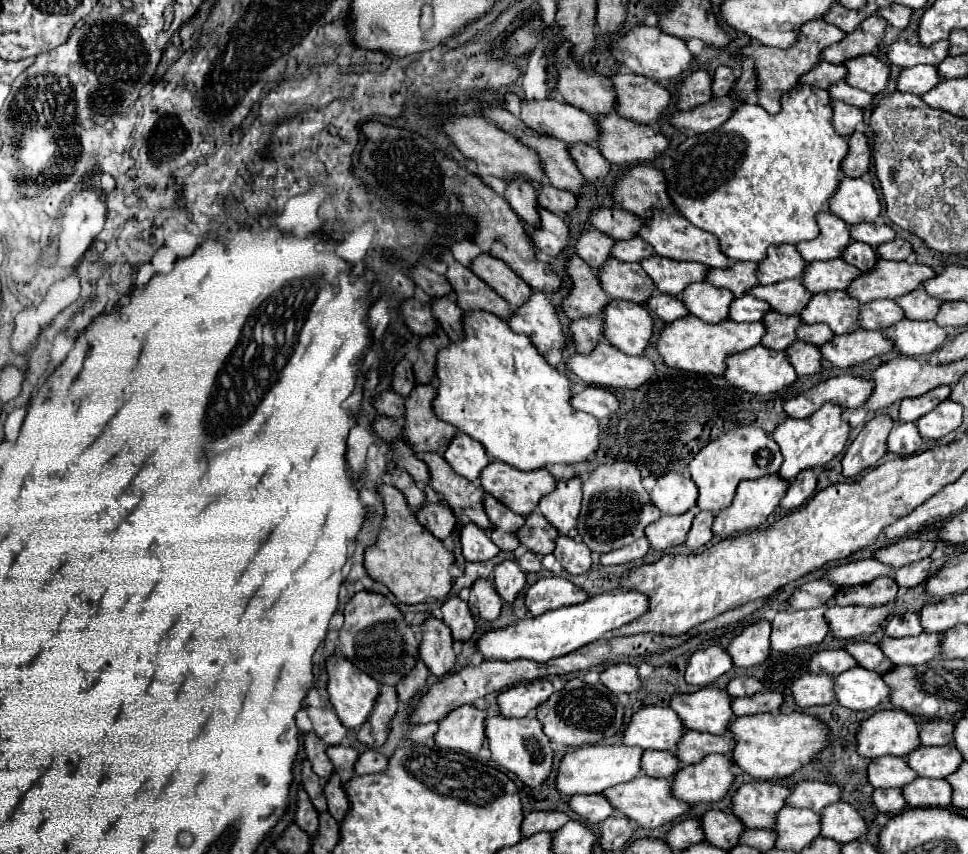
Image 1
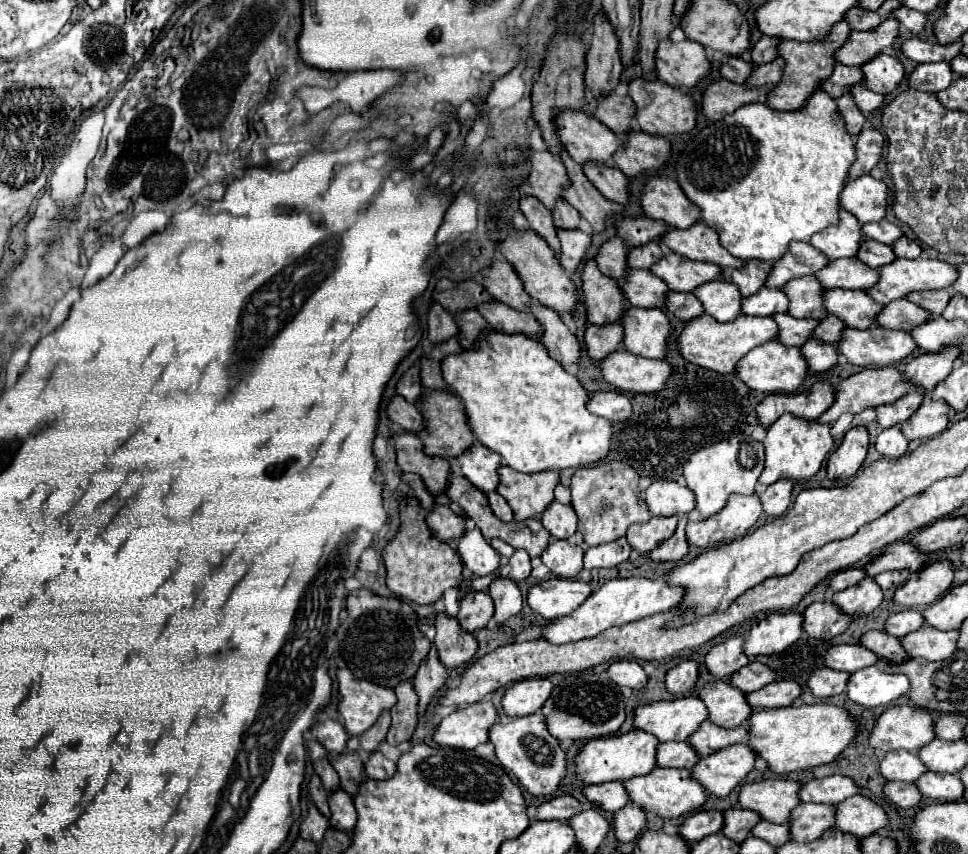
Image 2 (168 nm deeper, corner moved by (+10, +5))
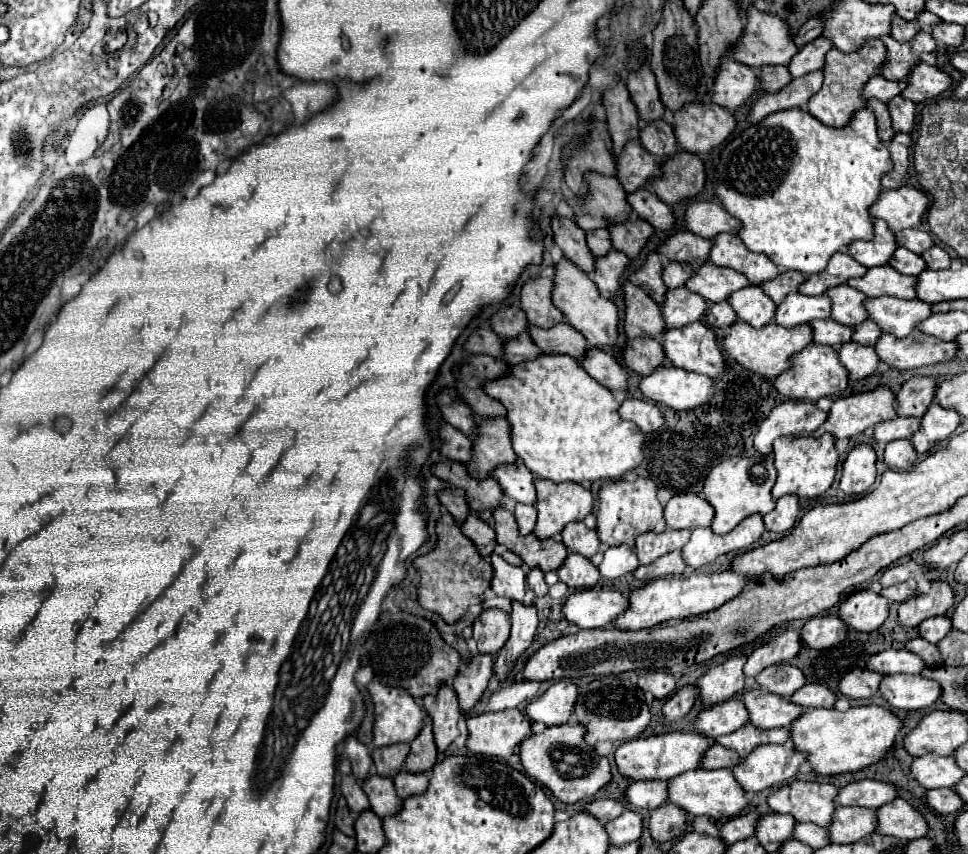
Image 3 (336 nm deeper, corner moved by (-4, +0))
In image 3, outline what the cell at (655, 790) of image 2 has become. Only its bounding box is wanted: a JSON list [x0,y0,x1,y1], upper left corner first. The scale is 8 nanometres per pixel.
[667,769,749,819]

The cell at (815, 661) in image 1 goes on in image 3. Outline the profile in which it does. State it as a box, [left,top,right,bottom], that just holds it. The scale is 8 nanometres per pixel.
[865,649,925,675]

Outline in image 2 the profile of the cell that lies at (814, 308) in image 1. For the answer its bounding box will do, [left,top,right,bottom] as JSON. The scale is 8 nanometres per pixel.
[823,288,883,330]

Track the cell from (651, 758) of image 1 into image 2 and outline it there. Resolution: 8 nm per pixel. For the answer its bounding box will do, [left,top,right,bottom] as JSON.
[657,742,699,768]

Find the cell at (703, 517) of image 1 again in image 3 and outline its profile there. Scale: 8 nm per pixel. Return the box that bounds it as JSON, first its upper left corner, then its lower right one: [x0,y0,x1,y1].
[635,551,687,581]

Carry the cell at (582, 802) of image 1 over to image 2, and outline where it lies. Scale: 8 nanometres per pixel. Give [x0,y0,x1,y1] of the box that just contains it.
[583,782,629,812]

